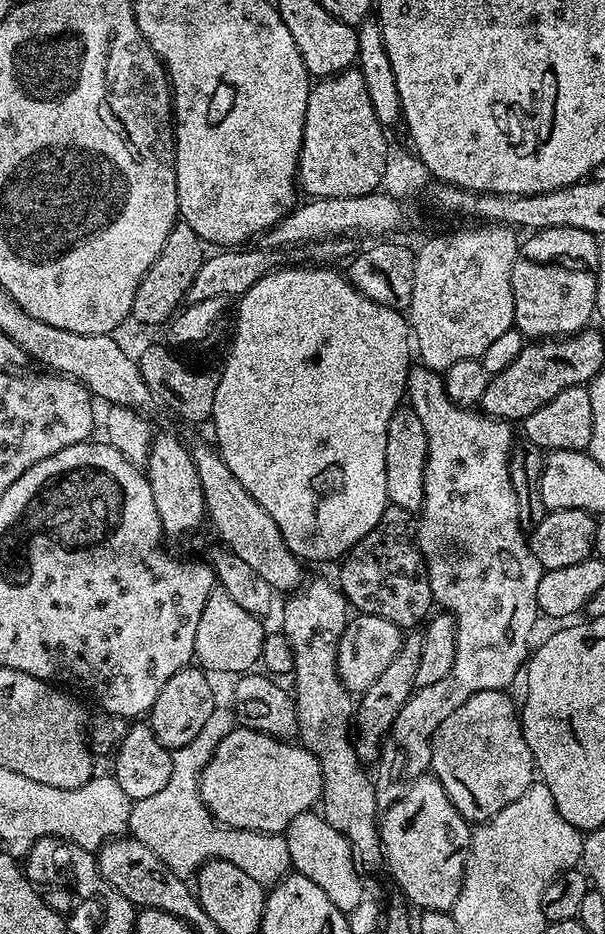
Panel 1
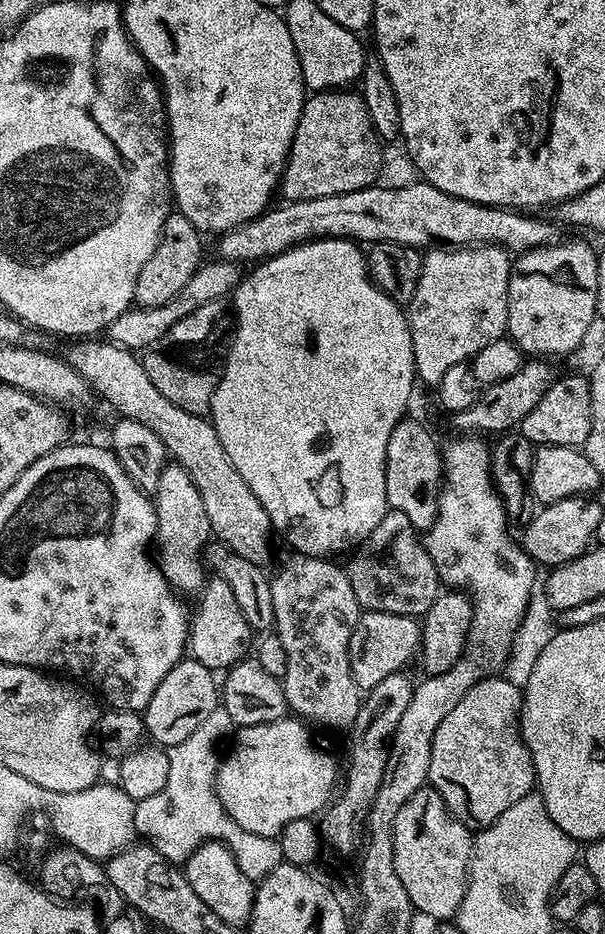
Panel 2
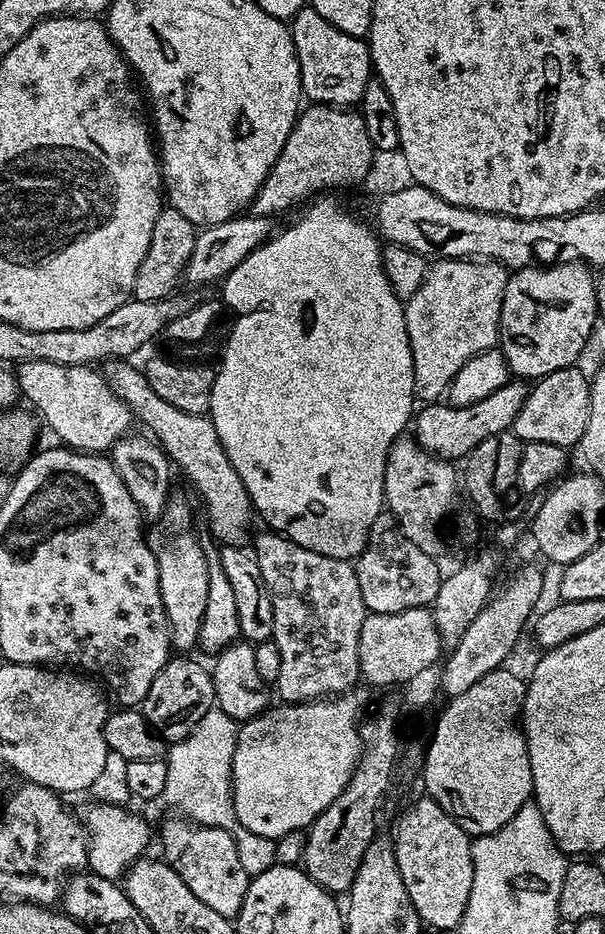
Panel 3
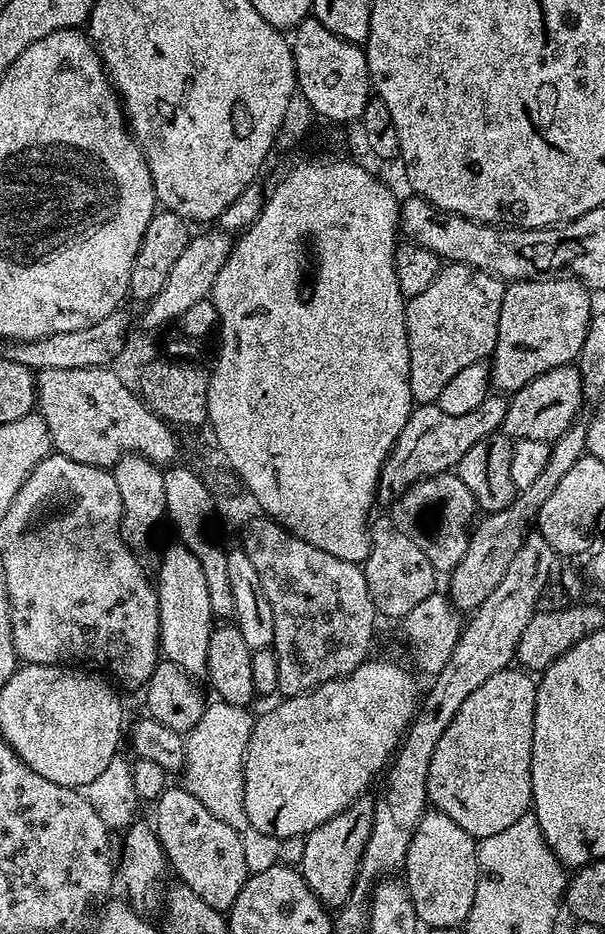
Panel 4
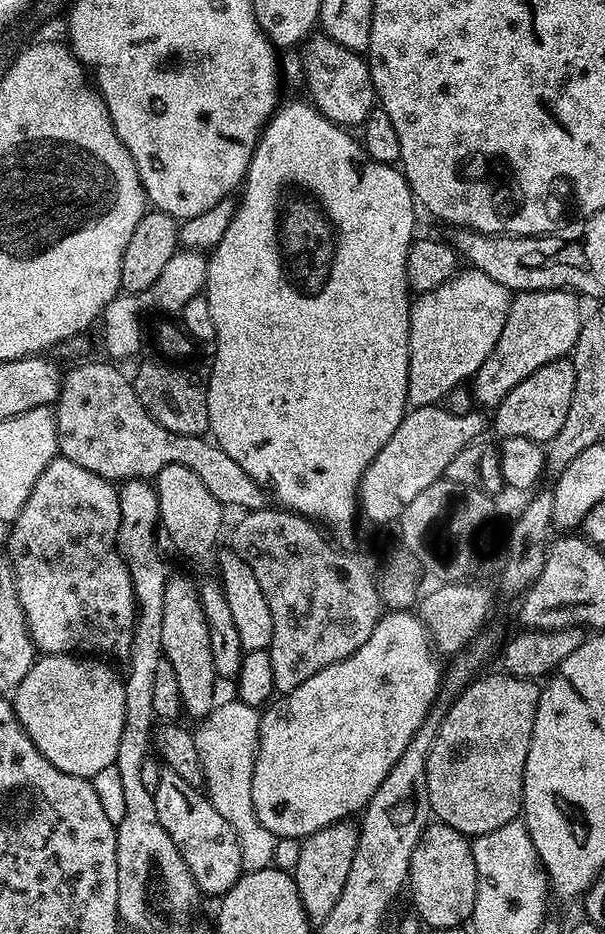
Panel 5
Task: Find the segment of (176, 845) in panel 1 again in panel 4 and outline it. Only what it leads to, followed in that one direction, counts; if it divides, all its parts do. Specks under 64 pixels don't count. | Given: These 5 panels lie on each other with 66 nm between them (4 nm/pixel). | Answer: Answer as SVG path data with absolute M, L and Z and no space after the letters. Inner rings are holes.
M219 698L213 701L213 704L212 701L205 703L202 718L198 718L198 726L194 726L186 734L182 765L183 787L187 788L194 798L198 798L198 802L202 802L202 806L206 806L206 810L210 810L214 818L222 818L222 822L226 822L226 826L231 826L238 834L238 838L242 838L242 850L246 850L246 866L249 873L270 870L280 863L278 858L280 841L275 836L262 834L262 830L254 830L254 826L250 826L250 818L246 818L244 809L244 751L252 733L253 713L248 713L247 707L239 708Z

